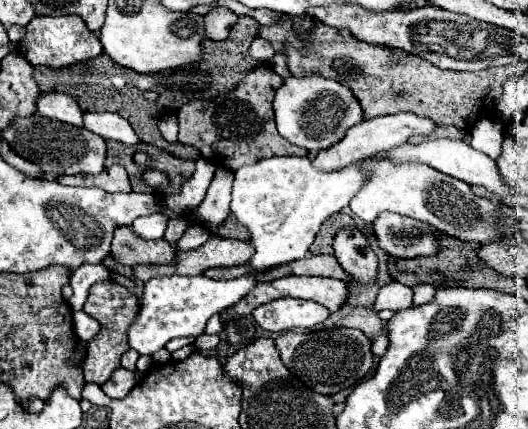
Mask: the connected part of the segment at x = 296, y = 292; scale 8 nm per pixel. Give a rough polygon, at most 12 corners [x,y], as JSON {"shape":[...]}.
{"shape":[[285,276],[257,286],[221,322],[247,316],[277,298],[303,298],[339,310],[345,282],[333,278]]}

